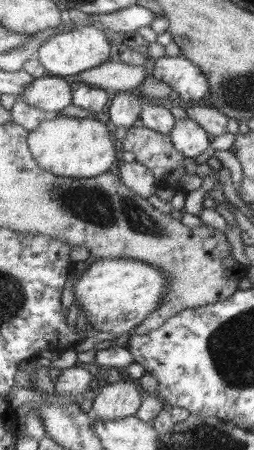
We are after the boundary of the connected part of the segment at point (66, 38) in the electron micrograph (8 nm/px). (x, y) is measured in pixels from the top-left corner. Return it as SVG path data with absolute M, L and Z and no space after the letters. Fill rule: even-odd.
M78 25L72 30L60 32L47 39L37 50L35 58L44 66L48 75L71 78L108 62L110 49L112 47L110 47L106 35L100 31L100 28L95 28L92 25Z

